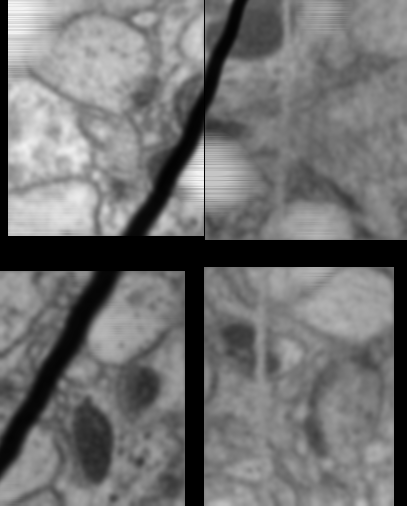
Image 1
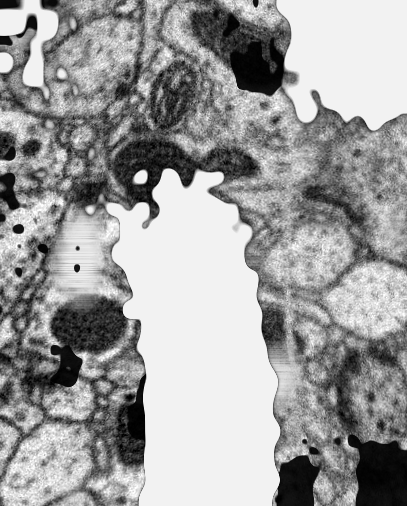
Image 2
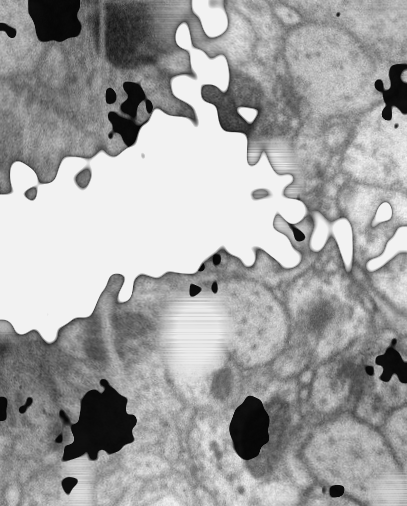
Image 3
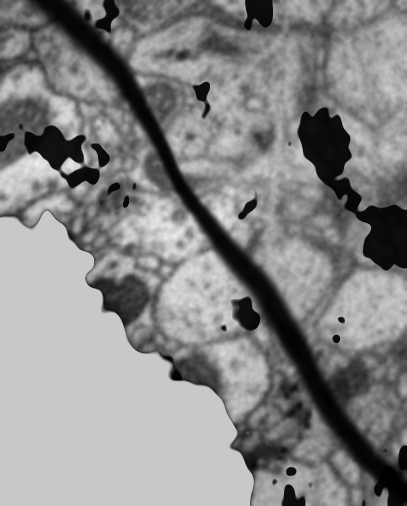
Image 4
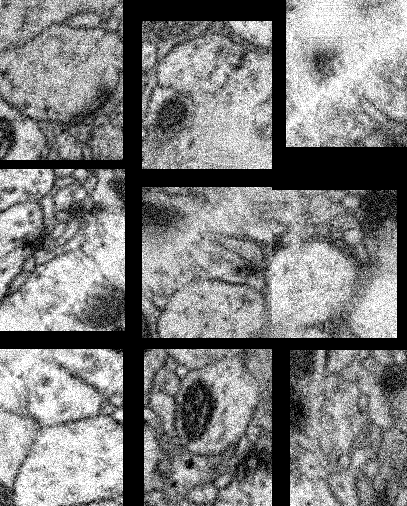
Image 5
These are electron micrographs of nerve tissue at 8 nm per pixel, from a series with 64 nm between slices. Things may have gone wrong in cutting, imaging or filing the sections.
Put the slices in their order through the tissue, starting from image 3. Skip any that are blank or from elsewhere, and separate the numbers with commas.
3, 1, 2, 4, 5

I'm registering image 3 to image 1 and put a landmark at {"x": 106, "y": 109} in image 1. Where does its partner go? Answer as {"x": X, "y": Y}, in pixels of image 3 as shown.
{"x": 324, "y": 116}

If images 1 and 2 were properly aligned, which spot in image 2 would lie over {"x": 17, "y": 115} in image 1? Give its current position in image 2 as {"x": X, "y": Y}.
{"x": 0, "y": 138}

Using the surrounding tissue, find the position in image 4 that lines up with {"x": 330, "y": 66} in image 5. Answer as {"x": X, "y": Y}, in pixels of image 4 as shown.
{"x": 311, "y": 88}

